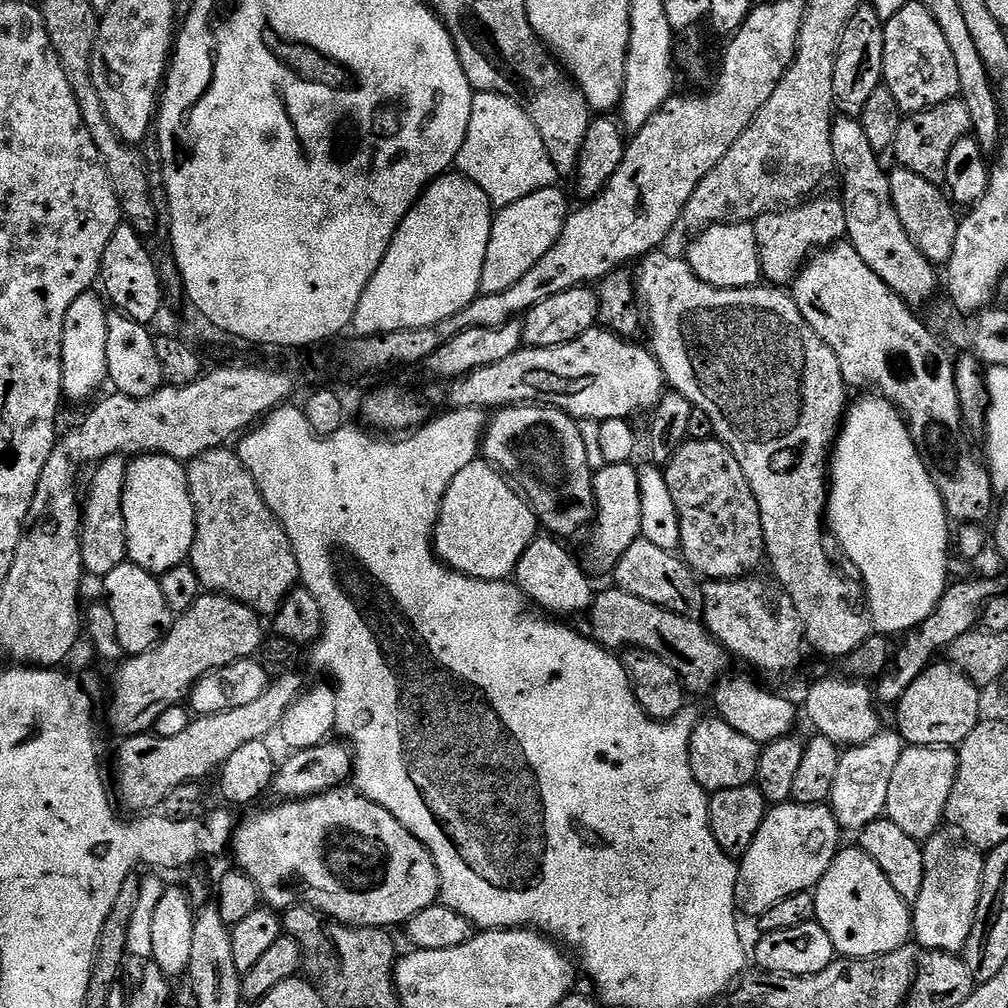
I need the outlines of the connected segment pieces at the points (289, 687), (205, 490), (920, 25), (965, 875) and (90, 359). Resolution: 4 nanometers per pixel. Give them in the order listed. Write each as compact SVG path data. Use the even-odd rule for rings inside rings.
M288 672L285 676L276 676L271 681L268 689L262 698L249 703L236 710L227 710L225 713L214 714L213 716L201 716L193 719L190 726L186 726L186 730L182 730L182 734L178 734L175 738L162 738L155 734L141 734L139 736L129 736L123 741L120 753L116 756L116 788L114 784L114 792L120 795L120 800L126 807L132 811L132 814L148 814L153 810L159 809L164 803L166 794L170 794L170 790L175 790L178 786L182 786L191 780L204 782L208 775L215 773L226 762L226 758L230 758L230 754L234 754L234 750L238 750L241 746L246 746L246 742L254 742L255 740L264 740L268 735L275 733L280 727L282 718L286 714L286 710L290 710L290 706L294 703L301 692L305 691L306 683L296 672Z
M231 447L211 448L195 456L187 465L188 489L196 515L196 533L192 543L190 563L198 574L201 589L212 594L228 596L252 608L261 617L271 618L282 602L297 587L300 580L298 558L290 546L290 538L280 524L280 519L266 506L258 490L258 482L246 470L239 455Z
M919 2L905 6L894 18L890 18L884 25L884 79L882 84L890 90L895 101L904 114L921 112L927 108L938 106L947 100L959 97L958 65L954 62L954 53L942 35L938 22L934 22L930 10Z
M937 834L923 841L924 877L922 894L911 905L915 943L932 952L963 953L974 926L984 881L985 857L981 849L959 839ZM960 843L960 844L959 844Z
M89 290L74 298L74 306L70 306L66 314L66 326L62 338L62 378L63 395L67 399L69 396L72 400L91 401L97 395L95 392L108 380L106 322L110 312L105 301L99 295L96 297L94 293L95 291Z

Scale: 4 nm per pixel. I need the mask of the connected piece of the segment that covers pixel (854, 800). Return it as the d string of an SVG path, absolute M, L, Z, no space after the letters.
M882 730L874 738L870 738L870 742L841 751L830 807L845 833L859 834L863 828L870 826L870 822L885 815L886 794L890 794L890 778L898 767L898 758L902 758L905 747L899 732Z

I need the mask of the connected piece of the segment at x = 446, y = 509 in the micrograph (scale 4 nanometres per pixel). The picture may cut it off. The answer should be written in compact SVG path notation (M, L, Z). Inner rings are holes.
M477 458L454 474L454 482L450 482L442 498L434 547L438 559L456 572L479 580L508 580L516 571L518 558L526 554L526 546L530 546L537 535L538 521L527 499L509 483L503 472L493 468L487 460Z

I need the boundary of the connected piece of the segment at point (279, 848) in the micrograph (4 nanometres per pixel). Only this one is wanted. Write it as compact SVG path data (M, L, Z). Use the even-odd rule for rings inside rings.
M341 786L332 788L329 792L323 792L317 796L307 796L304 800L290 800L287 802L276 802L273 808L264 808L261 812L256 812L253 816L248 816L244 821L237 823L234 828L234 835L230 845L231 855L236 855L235 867L244 872L256 883L256 888L260 892L261 901L273 910L283 910L293 908L295 904L306 904L309 908L317 908L325 916L331 916L339 924L348 924L352 928L382 928L385 930L395 929L395 924L407 925L414 914L426 910L431 904L440 900L440 875L438 866L434 866L434 858L426 850L394 814L390 814L382 806L378 806L372 800L366 799L363 792L352 786Z

